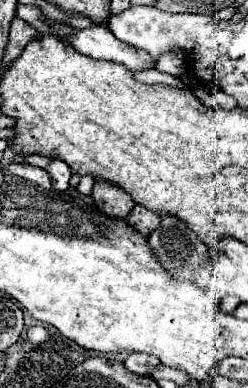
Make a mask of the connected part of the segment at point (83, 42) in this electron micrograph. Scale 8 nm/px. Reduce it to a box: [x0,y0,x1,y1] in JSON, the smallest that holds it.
[63,26,153,70]

